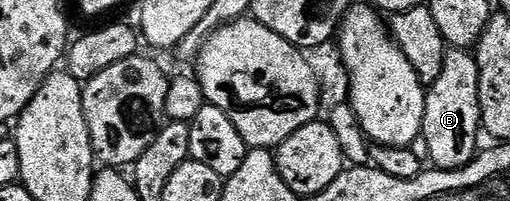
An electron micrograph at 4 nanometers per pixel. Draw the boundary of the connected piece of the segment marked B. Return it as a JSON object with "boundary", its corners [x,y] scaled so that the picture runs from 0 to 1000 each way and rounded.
{"boundary":[[[880,239],[871,269],[867,373],[837,428],[831,473],[827,697],[839,736],[839,801],[857,841],[904,841],[937,756],[941,612],[941,378],[931,279],[914,244]]]}

